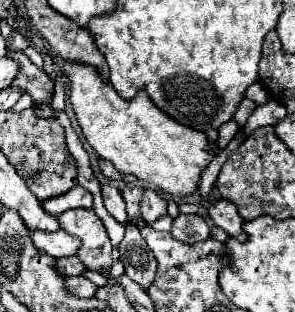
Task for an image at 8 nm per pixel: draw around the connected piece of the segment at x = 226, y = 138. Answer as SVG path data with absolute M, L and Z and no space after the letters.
M231 119L230 121L224 123L218 129L219 139L218 139L218 146L219 149L225 148L229 142L234 138L234 136L239 131L240 126L234 121L234 119Z

